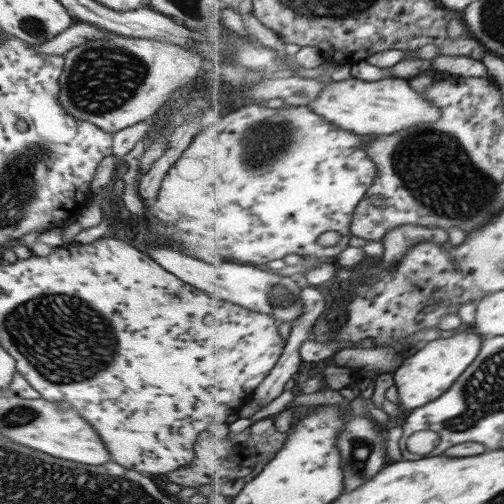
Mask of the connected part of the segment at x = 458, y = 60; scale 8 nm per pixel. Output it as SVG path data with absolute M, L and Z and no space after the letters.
M440 54L432 60L434 68L446 74L454 74L460 78L487 78L495 81L495 77L489 71L482 59L471 56L456 56Z

